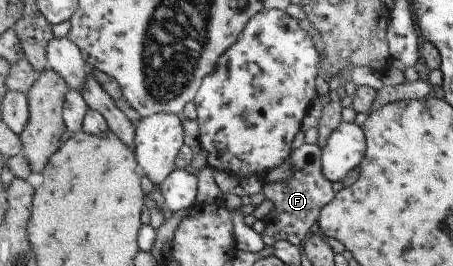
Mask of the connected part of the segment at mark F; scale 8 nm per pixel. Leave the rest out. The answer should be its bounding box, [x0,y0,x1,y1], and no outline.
[263,144,338,247]

